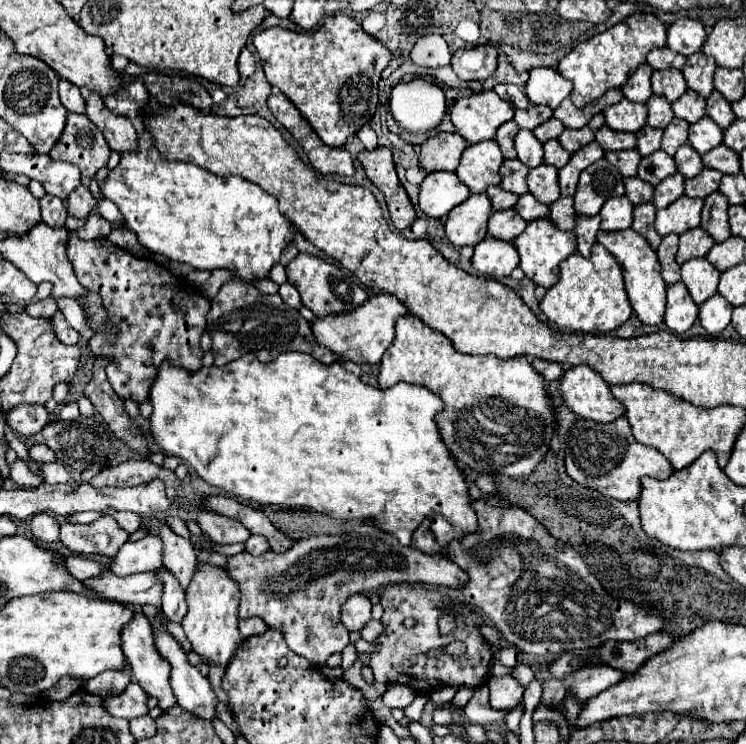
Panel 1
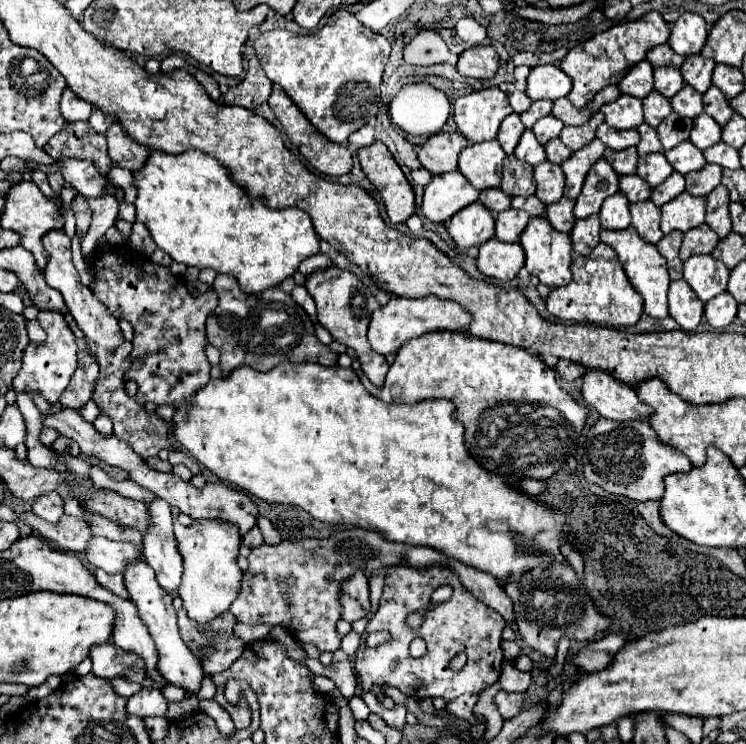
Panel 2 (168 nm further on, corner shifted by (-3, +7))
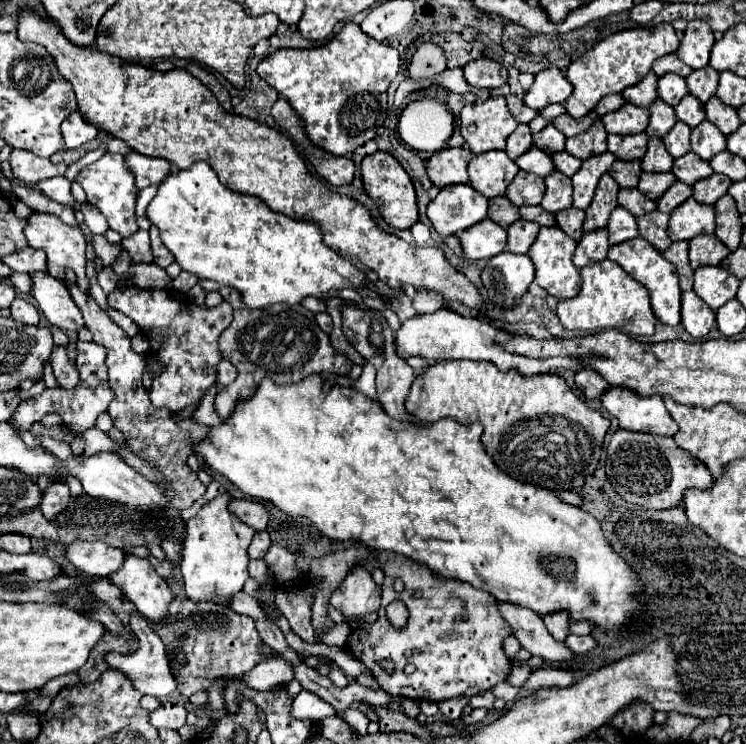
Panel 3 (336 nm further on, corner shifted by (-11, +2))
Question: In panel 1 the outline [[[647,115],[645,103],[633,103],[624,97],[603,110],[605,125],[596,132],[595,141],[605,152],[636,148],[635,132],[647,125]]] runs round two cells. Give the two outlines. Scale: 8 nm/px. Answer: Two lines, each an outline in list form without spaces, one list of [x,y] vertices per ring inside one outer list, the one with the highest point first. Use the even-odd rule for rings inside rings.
[[[626,97],[603,110],[605,125],[616,132],[638,132],[647,125],[647,115],[645,103],[633,103]]]
[[[606,125],[601,126],[596,132],[595,141],[600,144],[605,152],[629,150],[637,146],[635,133],[616,132]]]

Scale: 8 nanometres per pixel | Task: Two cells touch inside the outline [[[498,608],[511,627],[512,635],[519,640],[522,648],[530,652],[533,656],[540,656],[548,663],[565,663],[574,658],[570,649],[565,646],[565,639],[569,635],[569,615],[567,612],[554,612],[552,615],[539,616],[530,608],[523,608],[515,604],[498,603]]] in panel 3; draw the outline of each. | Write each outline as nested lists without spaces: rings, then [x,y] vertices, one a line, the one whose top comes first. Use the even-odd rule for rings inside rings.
[[[498,603],[498,608],[511,627],[512,635],[519,640],[522,648],[533,656],[540,656],[548,663],[561,664],[574,658],[565,643],[556,642],[549,635],[542,617],[530,608],[509,603]]]
[[[554,612],[552,615],[543,616],[545,627],[549,631],[556,642],[564,643],[567,635],[569,635],[569,615],[567,612]]]

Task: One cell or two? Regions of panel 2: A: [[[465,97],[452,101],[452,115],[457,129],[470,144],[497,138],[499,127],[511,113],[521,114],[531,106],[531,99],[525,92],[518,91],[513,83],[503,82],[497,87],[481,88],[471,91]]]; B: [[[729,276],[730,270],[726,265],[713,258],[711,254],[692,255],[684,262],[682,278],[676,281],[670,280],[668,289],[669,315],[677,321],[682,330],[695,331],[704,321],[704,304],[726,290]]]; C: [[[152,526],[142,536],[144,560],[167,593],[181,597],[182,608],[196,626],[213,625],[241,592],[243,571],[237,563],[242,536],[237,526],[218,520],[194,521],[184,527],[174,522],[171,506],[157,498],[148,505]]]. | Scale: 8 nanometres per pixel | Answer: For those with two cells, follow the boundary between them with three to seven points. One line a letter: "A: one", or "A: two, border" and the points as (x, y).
A: two, border (498, 86), (509, 100), (513, 112)
B: two, border (682, 277), (693, 291), (703, 304)
C: two, border (174, 522), (173, 537), (182, 559), (182, 574), (177, 594)

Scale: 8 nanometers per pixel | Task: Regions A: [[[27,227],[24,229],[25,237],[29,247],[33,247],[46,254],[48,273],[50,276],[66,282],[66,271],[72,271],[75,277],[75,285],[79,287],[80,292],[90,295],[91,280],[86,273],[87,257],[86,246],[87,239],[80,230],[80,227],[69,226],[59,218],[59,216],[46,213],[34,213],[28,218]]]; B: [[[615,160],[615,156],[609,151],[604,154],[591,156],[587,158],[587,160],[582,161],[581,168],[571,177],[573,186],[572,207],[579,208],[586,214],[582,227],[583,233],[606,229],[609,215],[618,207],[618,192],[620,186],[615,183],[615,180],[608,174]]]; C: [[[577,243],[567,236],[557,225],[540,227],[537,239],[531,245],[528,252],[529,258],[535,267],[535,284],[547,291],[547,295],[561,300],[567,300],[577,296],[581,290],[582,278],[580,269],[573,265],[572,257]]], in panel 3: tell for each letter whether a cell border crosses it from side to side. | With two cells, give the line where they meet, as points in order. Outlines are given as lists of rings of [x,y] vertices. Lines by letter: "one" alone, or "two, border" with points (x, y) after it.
A: one
B: two, border (607, 173), (598, 180), (592, 200), (584, 211)
C: one

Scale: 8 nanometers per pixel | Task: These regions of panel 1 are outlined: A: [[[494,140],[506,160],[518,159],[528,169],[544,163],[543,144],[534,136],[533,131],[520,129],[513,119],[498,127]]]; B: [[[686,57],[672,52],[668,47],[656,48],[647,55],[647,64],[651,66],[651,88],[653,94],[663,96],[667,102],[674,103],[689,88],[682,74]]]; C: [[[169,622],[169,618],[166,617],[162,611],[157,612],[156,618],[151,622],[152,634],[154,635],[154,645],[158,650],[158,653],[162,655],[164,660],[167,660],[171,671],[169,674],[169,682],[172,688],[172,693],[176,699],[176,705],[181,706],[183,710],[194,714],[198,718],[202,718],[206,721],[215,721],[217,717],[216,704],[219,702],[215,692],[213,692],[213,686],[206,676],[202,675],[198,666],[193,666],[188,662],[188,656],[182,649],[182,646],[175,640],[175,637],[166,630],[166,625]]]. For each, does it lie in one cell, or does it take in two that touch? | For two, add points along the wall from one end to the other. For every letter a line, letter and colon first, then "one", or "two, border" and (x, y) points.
A: two, border (520, 129), (515, 134), (514, 139), (514, 149), (517, 158)
B: two, border (680, 70), (675, 67), (667, 67), (653, 71)
C: one

